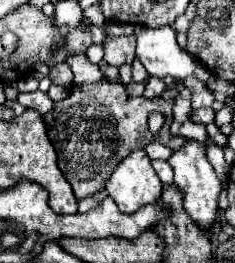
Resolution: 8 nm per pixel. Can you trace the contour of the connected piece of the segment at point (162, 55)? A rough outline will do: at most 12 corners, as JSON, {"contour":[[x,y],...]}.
{"contour":[[171,26],[135,28],[137,58],[155,78],[211,78]]}

